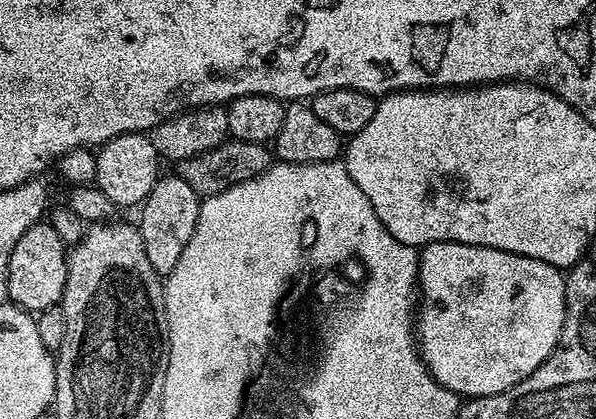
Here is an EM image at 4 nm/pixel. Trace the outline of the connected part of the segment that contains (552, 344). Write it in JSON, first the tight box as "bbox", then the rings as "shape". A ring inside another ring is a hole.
{"bbox":[414,243,566,400],"shape":[[[428,243],[425,247],[419,248],[420,256],[420,278],[418,280],[418,310],[414,315],[414,334],[418,344],[420,358],[428,367],[428,371],[446,389],[454,394],[463,397],[465,400],[486,397],[494,393],[508,391],[518,381],[522,381],[554,353],[558,341],[562,337],[562,329],[566,321],[566,275],[563,270],[546,261],[538,261],[534,257],[506,253],[502,249],[490,249],[478,245],[466,245],[465,243]]]}

